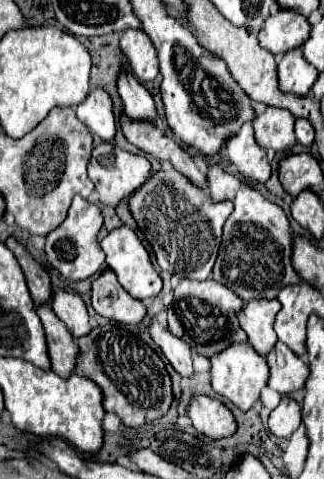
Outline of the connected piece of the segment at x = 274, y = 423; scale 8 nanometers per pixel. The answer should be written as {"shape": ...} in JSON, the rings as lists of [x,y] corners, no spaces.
{"shape":[[[283,398],[281,404],[269,416],[269,430],[277,438],[291,438],[291,434],[299,428],[299,424],[301,424],[301,406],[291,398]]]}

